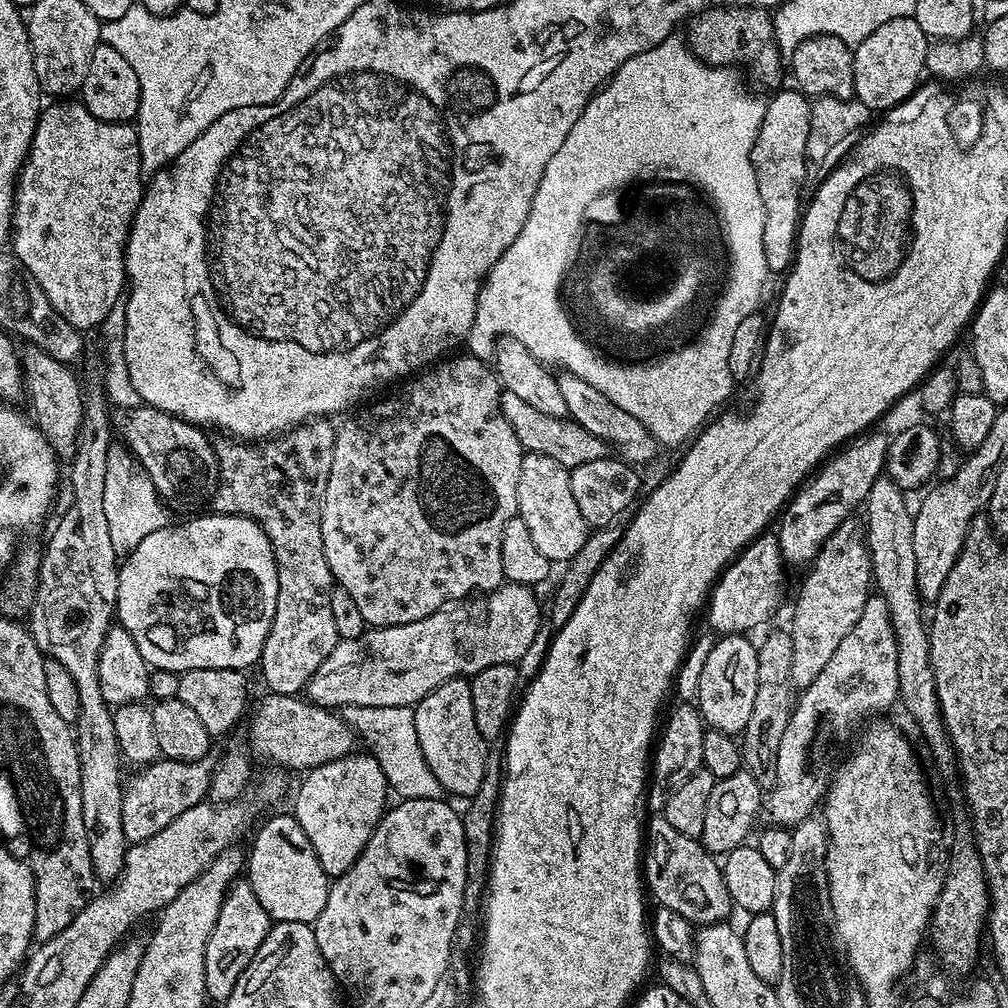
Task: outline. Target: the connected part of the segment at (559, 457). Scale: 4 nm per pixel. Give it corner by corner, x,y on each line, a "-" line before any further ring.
501,391
500,413
506,418
506,422
510,422
514,434
518,434
518,442
525,453
546,454
546,458
554,458
554,462
558,462
563,468
571,470
582,466
582,462
602,460
609,455
608,445
602,438
594,438
590,430
582,430
582,426
578,426
570,418
542,414
513,392

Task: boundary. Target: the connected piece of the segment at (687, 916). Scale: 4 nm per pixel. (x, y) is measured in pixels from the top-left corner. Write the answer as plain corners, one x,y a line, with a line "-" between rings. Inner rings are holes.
656,814
646,824
646,839
642,844
642,880
651,899
653,896
662,907
677,912
672,914
681,921
689,920
695,926
725,923
728,915
734,912
721,861
707,852
697,837
674,830
663,814

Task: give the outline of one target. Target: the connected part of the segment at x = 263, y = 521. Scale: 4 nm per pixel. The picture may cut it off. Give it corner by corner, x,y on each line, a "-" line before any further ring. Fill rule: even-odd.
328,418
305,420
304,423
288,429
279,438
269,439
259,446
236,438
220,438
224,440
217,439
214,444
220,478
210,501
211,511
221,516
245,516
258,520
276,551
278,598
274,606
274,618
262,646
258,669
260,668
260,676
264,679
265,689
283,696
303,693
318,666
322,666
322,662
330,658
334,646
341,640
334,626
330,606
334,581
322,546
320,521
320,503
324,501
326,482
330,478
330,462
334,462
336,428
332,423

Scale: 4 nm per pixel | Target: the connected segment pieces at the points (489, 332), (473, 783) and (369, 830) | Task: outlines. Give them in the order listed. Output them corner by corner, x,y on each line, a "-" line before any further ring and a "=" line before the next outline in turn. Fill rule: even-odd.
673,34
666,37
658,46
654,46
650,50
646,50
642,54
638,54
634,58
630,58
621,68
593,95
592,99
584,108
584,113
578,118
578,122
574,122
574,130
570,130
570,134
566,134
566,142
562,142
562,146
554,153
554,158
550,158
550,162
546,162
546,170
542,174
542,182
538,182
538,190
534,194
534,202
530,206
530,214
526,218
526,222
522,226
522,230
518,234
518,238
514,238
514,242
502,254
502,258
498,258
488,275
484,278
484,285
480,287
480,297
476,303
476,317
472,323
472,329
468,331
468,339
466,341
467,351
471,355
477,356
479,360
487,361
493,355
494,345
501,336
513,336
518,342
522,342
522,346
526,346
526,350
530,350
530,354
534,354
543,364
551,364
550,362
558,362
560,368
565,371
572,372
574,375
582,378
590,386
594,386
596,390
605,394
610,398
616,406
619,406
628,414
634,415
652,434
654,434
659,445
676,446
685,442
713,415
716,409
732,392
736,381
730,374
730,349
731,343
734,342
735,331
738,330
742,320
748,318
750,314
759,311
761,307
760,300
764,292
764,286
767,278
770,278
768,267
766,266
766,258
764,257
764,247
762,246
762,230
766,226
766,210
762,202
762,194
758,194
758,178
754,174
754,166
752,165
752,151
754,150
754,142
758,138
758,130
762,126
762,118
766,114
765,97
755,96
746,85
740,81
741,73
732,66
713,66
705,64
699,60
688,47
683,39
679,40
679,35
-
654,171
661,171
662,174
677,174
684,179
682,186
690,186
694,188
704,188
710,194
709,198
716,207
716,212
723,224
727,227
728,237
731,239
730,254
734,260
734,271
729,276
729,285
727,287
727,296
718,305
718,311
715,320
712,322
712,328
708,328
708,332
704,332
704,340
700,340
700,344
696,344
696,348
688,348
688,352
671,351
664,355
661,360
656,356
640,357
635,346
626,344
626,356
618,354
610,354
610,350
620,348
624,342
611,342
610,340
594,340
594,346
589,344
581,337
583,336
579,329
570,330
562,306
559,304
560,283
565,273
565,265
572,258
578,246
578,230
582,228
584,220
596,218
596,220
612,220
616,216
618,204
622,200
622,188
624,182
634,174
650,174
=
464,678
447,680
426,694
426,698
414,706
414,730
418,730
422,758
426,758
426,764
434,770
434,778
438,778
445,793
449,797
471,798
482,783
489,743
478,734
478,722
474,722
471,683
=
349,754
311,769
301,779
305,780
296,792
296,821
302,830
306,830
306,838
310,838
310,846
318,862
322,862
322,870
326,870
330,878
340,876
354,866
386,811
384,799
390,796
388,783
375,756
356,755

